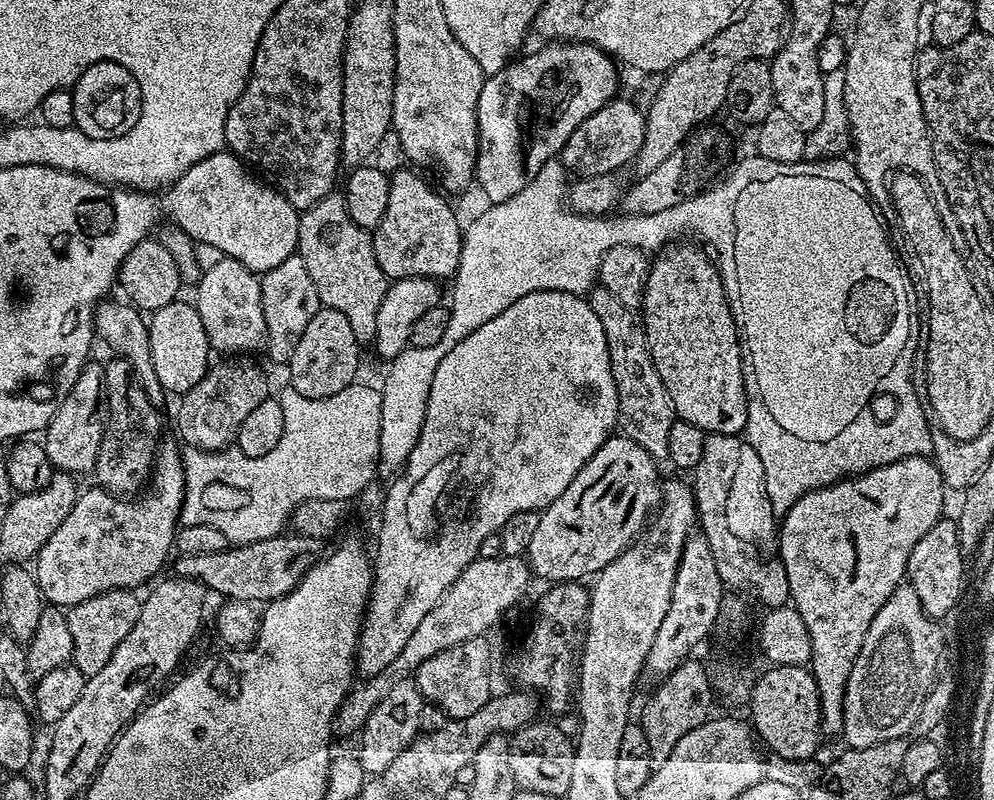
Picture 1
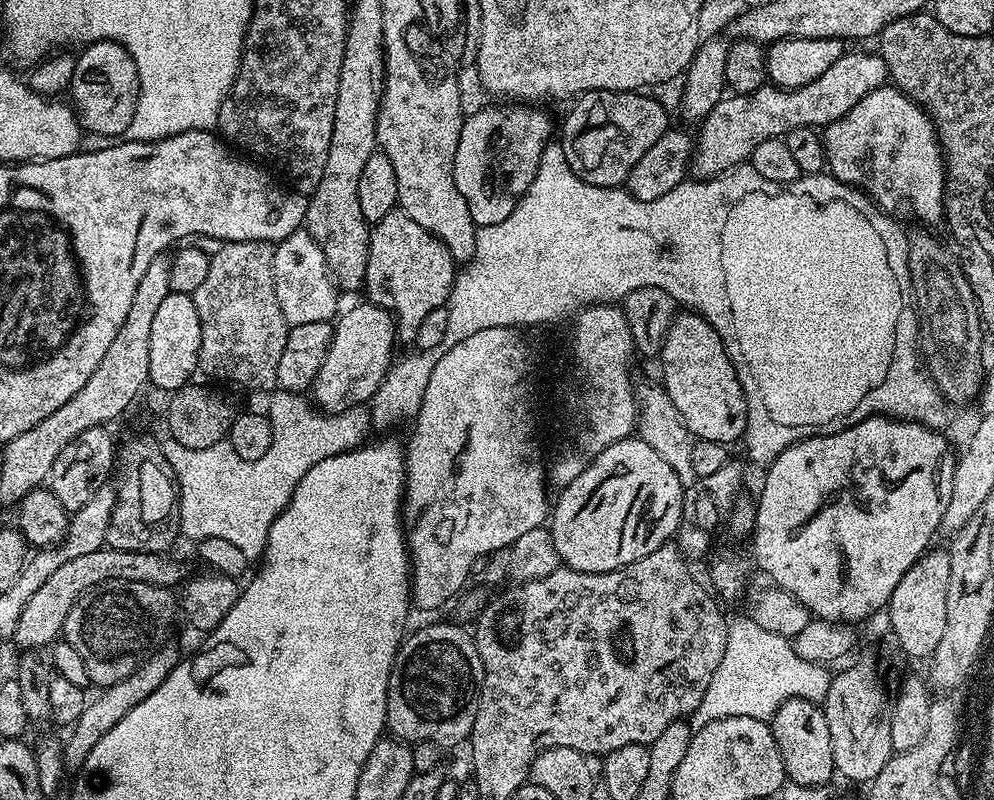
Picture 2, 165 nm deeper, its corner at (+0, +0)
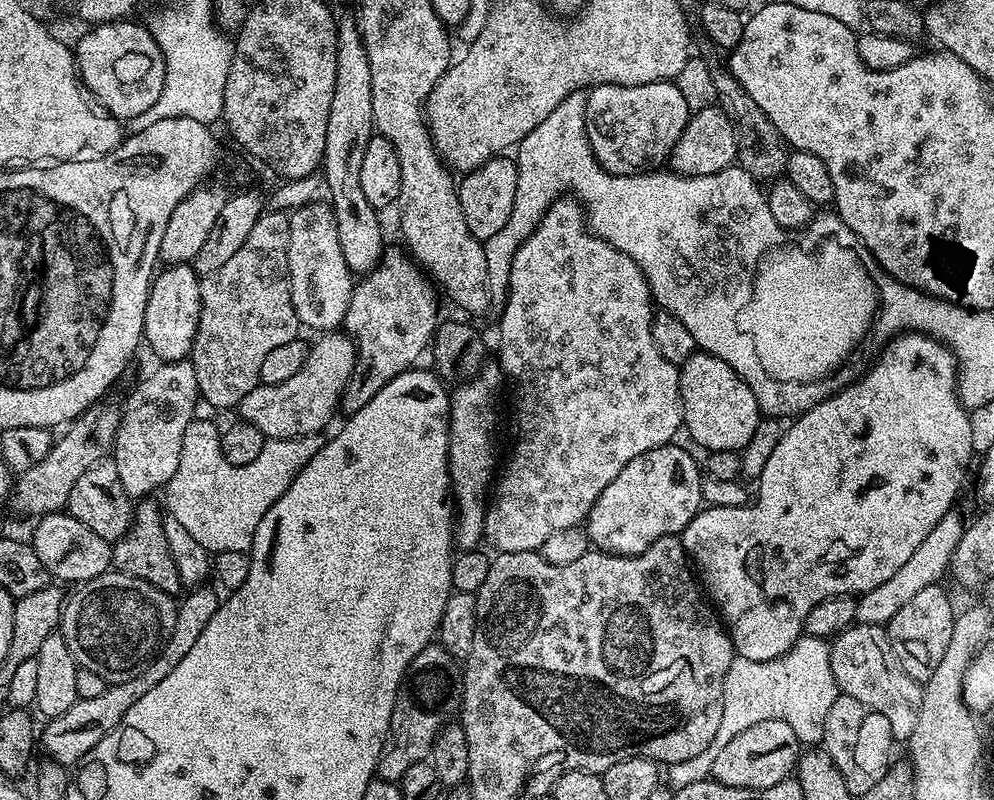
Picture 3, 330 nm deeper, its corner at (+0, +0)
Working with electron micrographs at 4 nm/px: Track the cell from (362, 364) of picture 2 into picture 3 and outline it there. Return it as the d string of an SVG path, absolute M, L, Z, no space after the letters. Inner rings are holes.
M333 330L319 337L320 341L308 349L302 370L277 384L257 384L238 405L239 419L246 424L258 426L265 438L270 440L293 440L299 436L315 436L323 433L328 419L337 415L340 396L348 385L356 361L356 345L351 336Z

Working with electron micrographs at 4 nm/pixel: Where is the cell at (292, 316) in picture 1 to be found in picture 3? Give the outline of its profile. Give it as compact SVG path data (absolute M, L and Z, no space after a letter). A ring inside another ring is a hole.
M317 198L301 208L291 209L288 221L288 285L296 317L305 329L317 328L317 333L327 334L343 325L354 287L354 273L342 258L342 245L338 243L338 226L332 205Z

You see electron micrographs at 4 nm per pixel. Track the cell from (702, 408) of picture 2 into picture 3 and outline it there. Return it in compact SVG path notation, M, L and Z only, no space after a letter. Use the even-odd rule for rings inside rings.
M697 350L687 362L679 365L680 401L684 407L683 427L692 440L704 450L740 452L750 442L762 419L762 413L750 386L722 358Z

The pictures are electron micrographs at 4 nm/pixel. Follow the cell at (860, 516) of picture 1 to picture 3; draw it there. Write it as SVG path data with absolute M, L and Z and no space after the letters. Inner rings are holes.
M910 331L889 340L883 345L881 352L884 353L881 354L878 364L873 366L872 372L865 374L864 380L857 382L856 388L841 387L838 394L828 396L824 399L824 403L815 404L808 412L801 412L789 423L792 425L787 425L783 429L780 441L771 451L770 458L767 459L766 466L759 476L760 493L757 496L755 493L754 503L751 506L742 508L704 506L684 527L682 533L684 550L690 554L691 563L698 573L703 591L718 609L731 635L736 656L751 660L773 660L783 652L789 652L793 642L799 640L804 632L804 620L810 614L810 610L821 607L835 596L863 594L874 590L874 586L882 586L882 582L894 578L894 573L909 560L910 554L914 554L914 550L922 546L926 534L930 534L930 530L934 530L938 522L942 522L945 514L953 511L955 504L952 503L955 502L956 495L964 484L968 463L974 455L970 442L970 412L960 403L956 357L952 355L952 349L940 341L933 340L931 336L922 332Z

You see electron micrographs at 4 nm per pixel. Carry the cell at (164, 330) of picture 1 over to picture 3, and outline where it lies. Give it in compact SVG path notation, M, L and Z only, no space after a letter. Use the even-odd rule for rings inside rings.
M169 264L163 270L155 273L148 290L142 340L146 348L148 344L149 350L157 356L157 361L167 362L185 359L191 353L198 330L202 294L201 277L197 276L192 264Z

